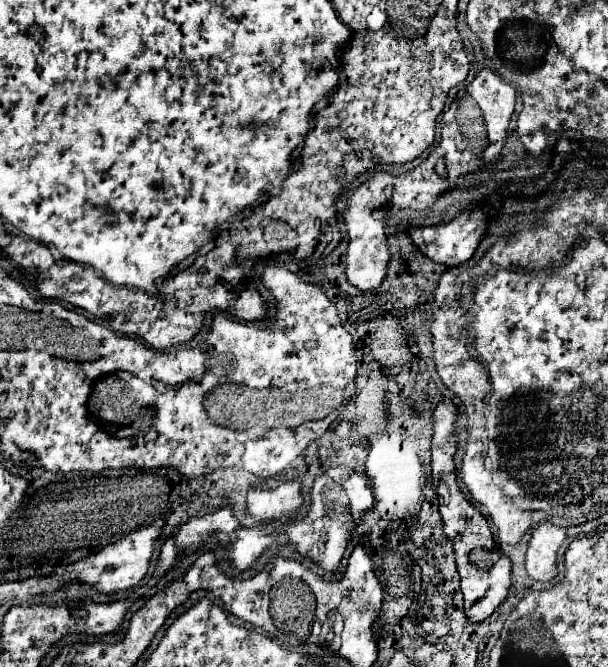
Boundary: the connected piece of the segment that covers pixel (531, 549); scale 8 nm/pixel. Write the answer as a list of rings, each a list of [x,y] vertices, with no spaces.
[[[542,524],[534,530],[526,552],[526,570],[534,580],[550,582],[558,574],[558,550],[568,538],[566,528]]]

